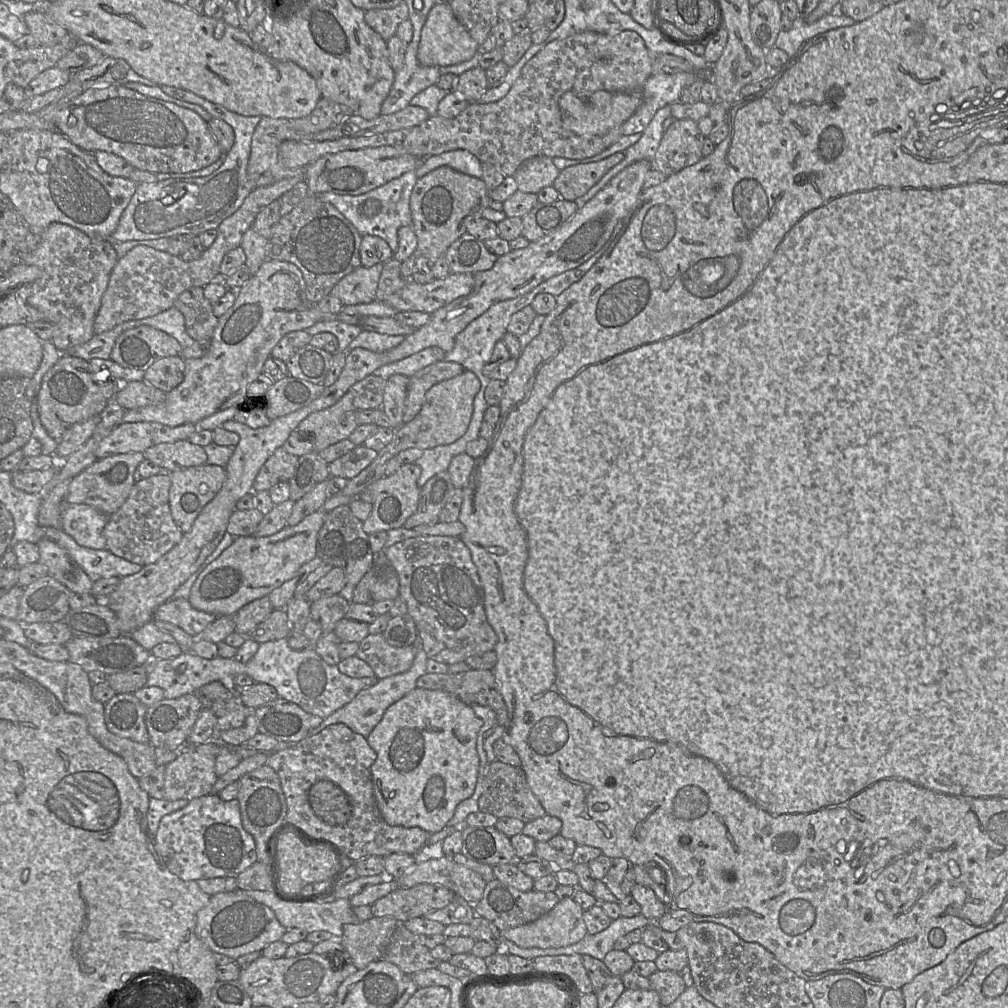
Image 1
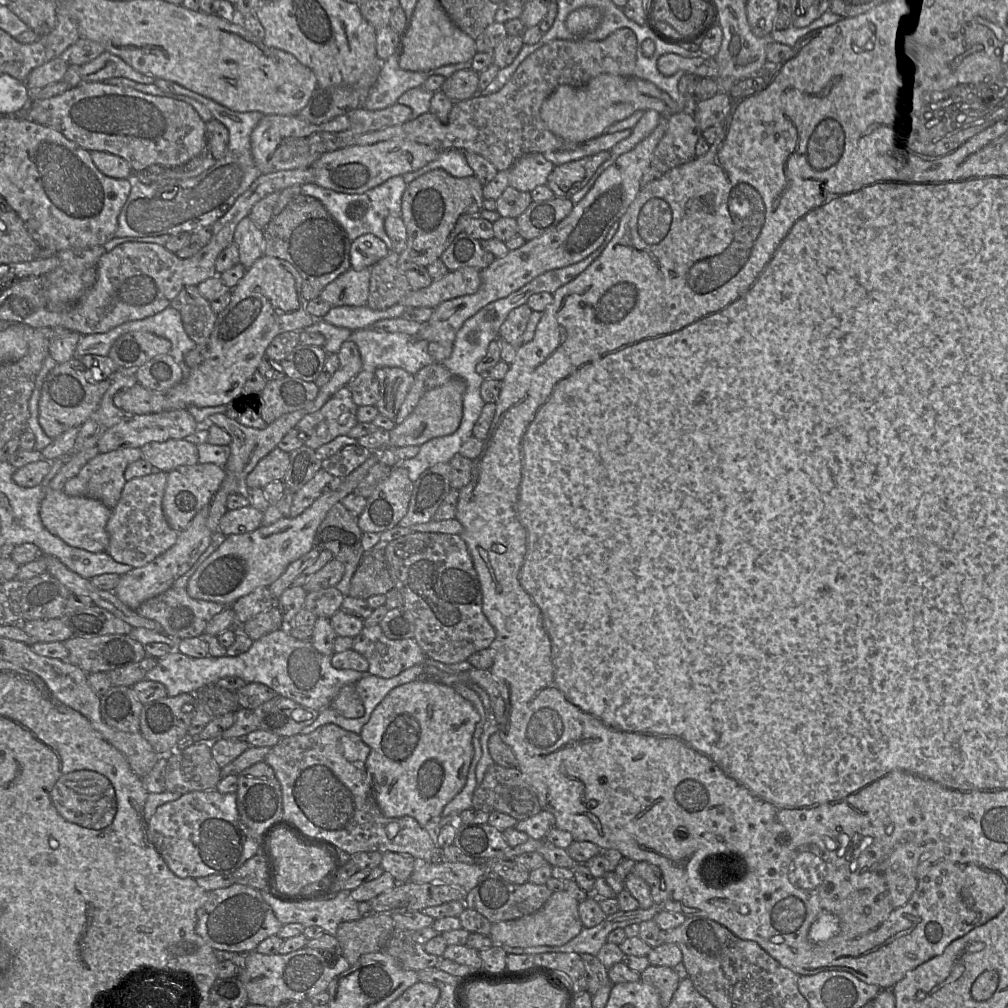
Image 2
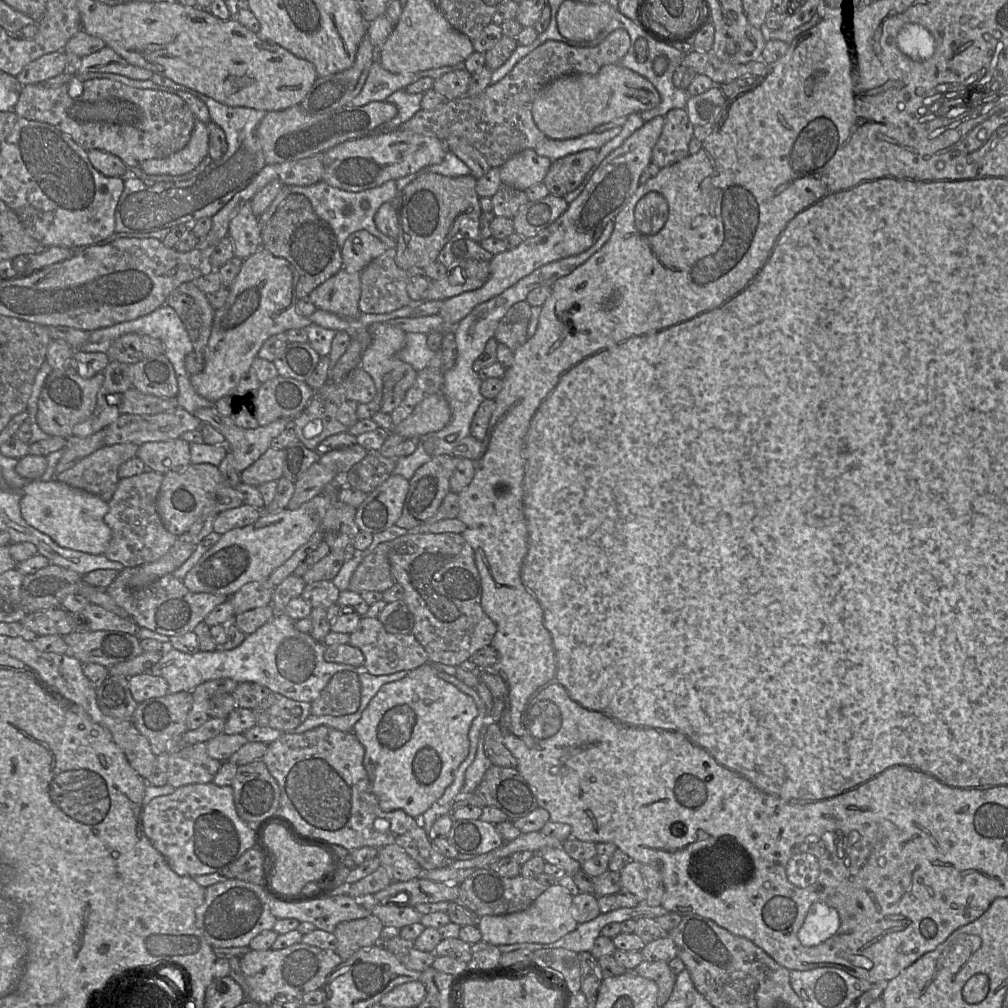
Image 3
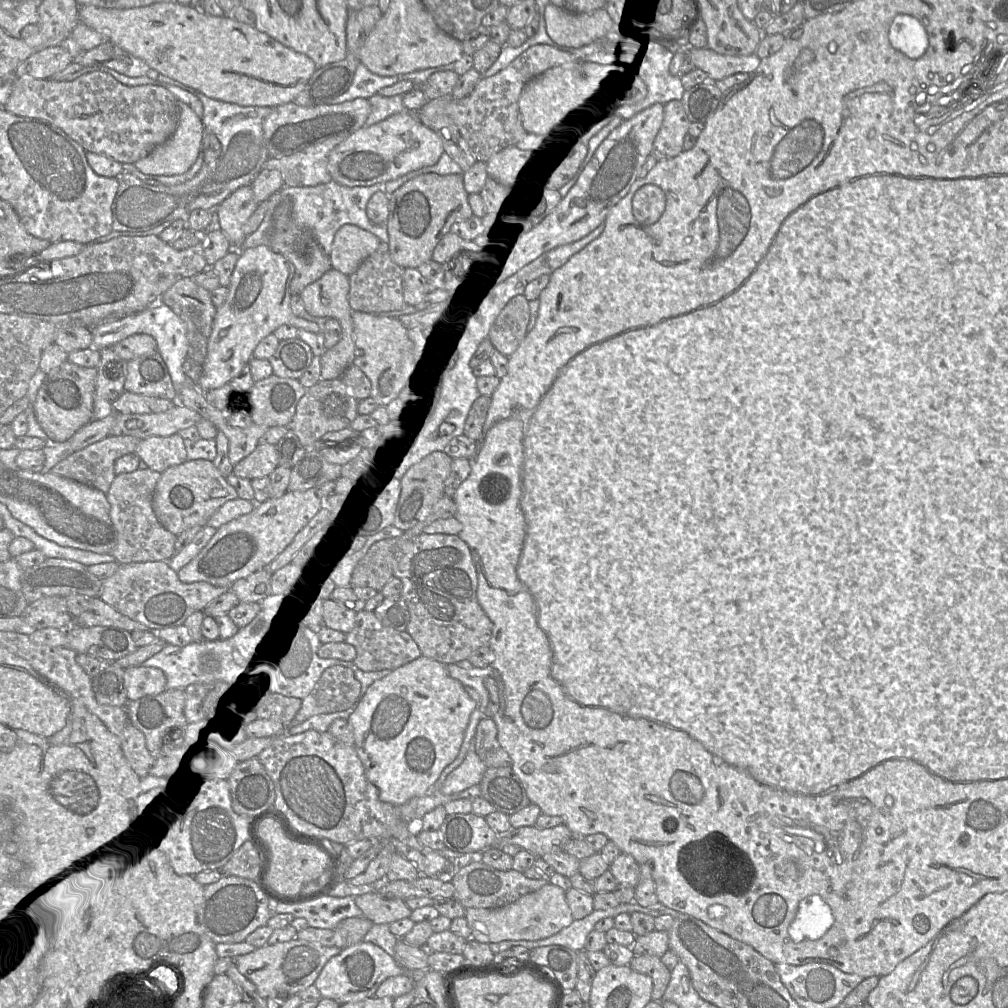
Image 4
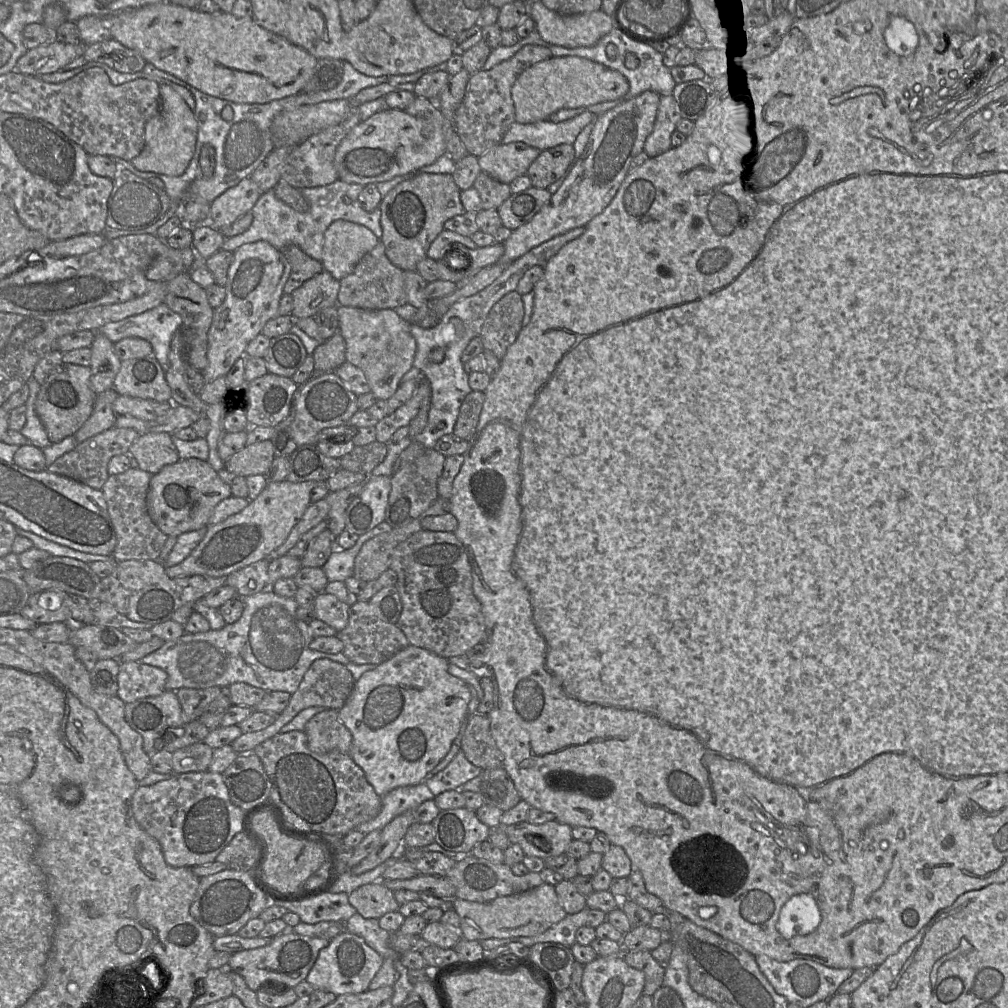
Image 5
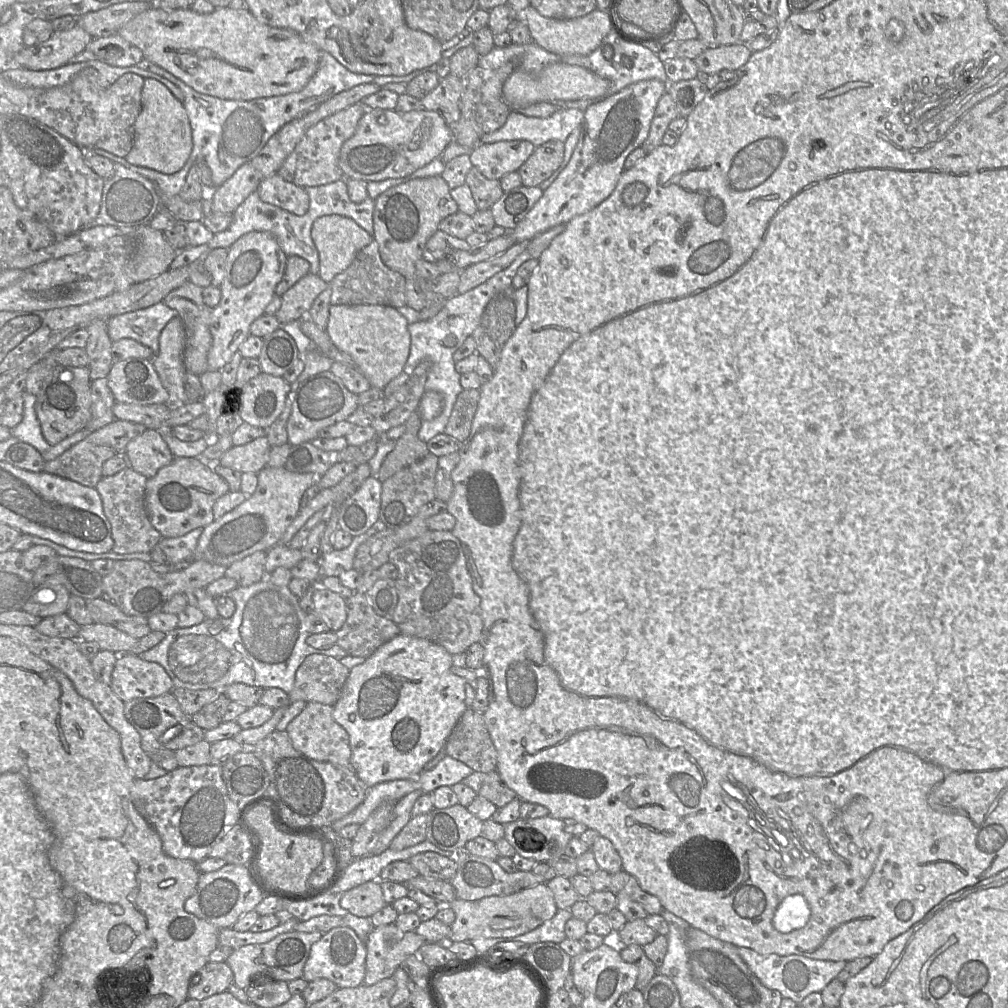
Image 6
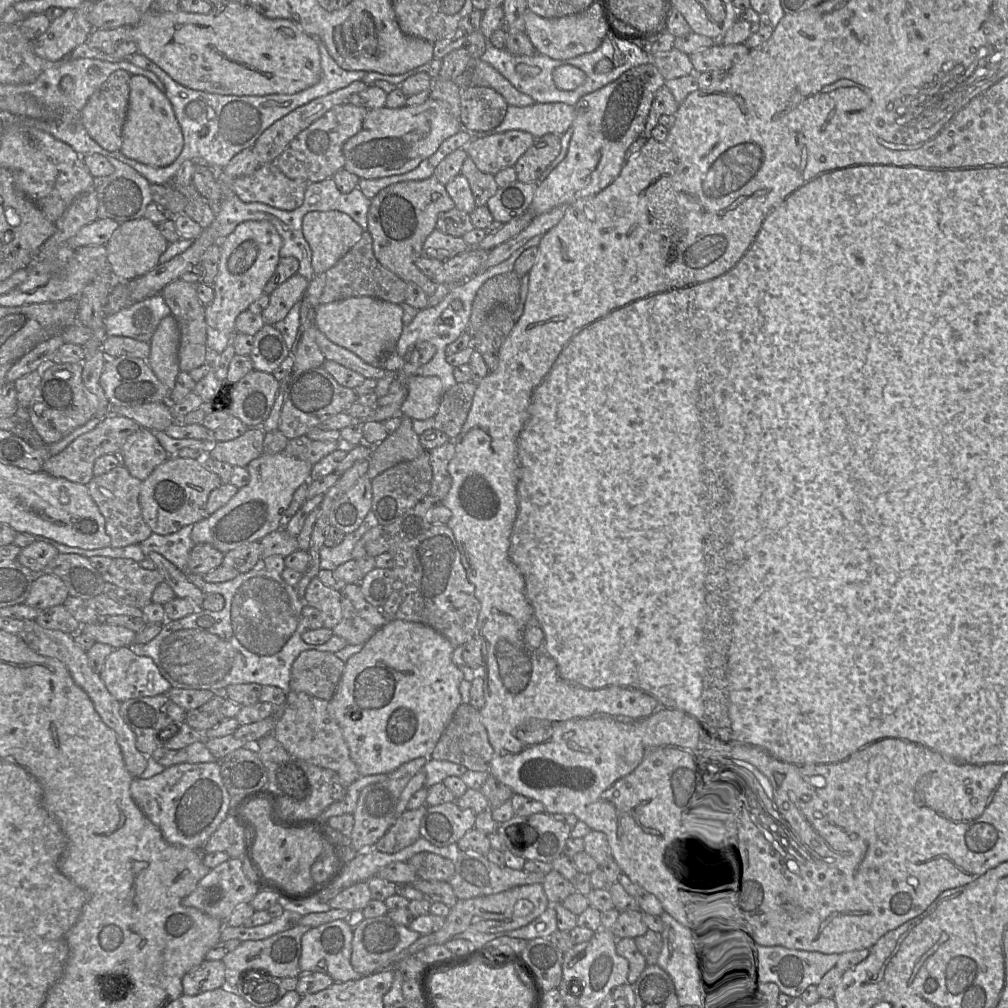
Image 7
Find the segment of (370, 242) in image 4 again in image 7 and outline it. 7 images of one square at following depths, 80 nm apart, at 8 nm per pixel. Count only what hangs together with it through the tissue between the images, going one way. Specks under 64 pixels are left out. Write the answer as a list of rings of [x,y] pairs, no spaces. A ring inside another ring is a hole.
[[[314,211],[302,221],[303,235],[312,251],[314,274],[325,274],[362,237],[363,229],[339,211]]]

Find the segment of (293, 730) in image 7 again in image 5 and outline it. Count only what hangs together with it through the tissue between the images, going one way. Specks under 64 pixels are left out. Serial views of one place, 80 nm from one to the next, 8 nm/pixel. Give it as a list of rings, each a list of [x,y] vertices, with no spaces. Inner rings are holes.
[[[322,709],[305,725],[308,747],[316,753],[338,751],[351,755],[352,735],[340,721],[338,710]]]

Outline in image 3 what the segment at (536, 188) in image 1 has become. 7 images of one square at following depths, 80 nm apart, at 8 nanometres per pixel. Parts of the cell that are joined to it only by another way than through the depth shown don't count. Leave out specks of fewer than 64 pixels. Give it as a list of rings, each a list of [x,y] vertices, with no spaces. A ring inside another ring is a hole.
[[[533,149],[523,150],[499,167],[501,182],[525,191],[543,182],[551,163],[549,158],[537,154]]]

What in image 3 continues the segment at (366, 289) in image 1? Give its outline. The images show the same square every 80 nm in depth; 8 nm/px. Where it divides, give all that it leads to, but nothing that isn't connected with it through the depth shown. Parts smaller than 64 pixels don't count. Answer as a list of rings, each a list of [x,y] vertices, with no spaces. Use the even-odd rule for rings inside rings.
[[[341,269],[315,288],[309,294],[308,299],[318,310],[353,319],[361,313],[359,310],[360,295],[360,273]]]

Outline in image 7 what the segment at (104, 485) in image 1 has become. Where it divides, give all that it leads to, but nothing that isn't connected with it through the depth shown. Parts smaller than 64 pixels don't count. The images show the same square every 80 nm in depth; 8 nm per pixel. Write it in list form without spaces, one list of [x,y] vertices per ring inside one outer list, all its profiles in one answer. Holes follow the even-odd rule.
[[[110,412],[103,417],[94,430],[79,436],[60,454],[47,458],[43,471],[55,477],[63,477],[69,481],[86,485],[94,477],[93,467],[95,461],[100,456],[121,451],[126,439],[141,429],[143,429],[141,425],[133,419]]]

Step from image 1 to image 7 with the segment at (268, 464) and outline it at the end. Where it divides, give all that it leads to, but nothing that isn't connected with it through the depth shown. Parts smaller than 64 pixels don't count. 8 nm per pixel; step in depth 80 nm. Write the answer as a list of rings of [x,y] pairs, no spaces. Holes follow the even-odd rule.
[[[249,428],[234,440],[211,441],[208,456],[232,466],[246,468],[252,460],[264,453],[264,436],[265,432],[262,428]]]

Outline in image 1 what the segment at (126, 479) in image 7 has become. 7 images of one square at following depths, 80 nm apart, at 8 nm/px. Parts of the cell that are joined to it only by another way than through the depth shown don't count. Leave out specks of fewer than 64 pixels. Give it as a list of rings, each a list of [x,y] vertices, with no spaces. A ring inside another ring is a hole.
[[[157,474],[138,480],[123,505],[109,515],[104,526],[106,549],[130,562],[145,566],[159,560],[178,544],[183,536],[169,507],[169,475]]]

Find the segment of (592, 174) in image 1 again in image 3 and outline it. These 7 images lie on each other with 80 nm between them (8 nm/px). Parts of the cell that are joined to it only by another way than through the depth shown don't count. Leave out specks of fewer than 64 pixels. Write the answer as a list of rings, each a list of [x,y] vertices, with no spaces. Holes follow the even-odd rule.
[[[597,149],[583,150],[552,161],[542,183],[551,194],[564,197],[576,190],[596,167],[599,151]]]

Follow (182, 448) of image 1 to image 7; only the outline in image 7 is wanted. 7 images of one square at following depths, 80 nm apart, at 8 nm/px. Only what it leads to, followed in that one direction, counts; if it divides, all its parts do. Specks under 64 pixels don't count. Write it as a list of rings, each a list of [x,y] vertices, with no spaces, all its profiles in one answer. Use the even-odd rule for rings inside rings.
[[[146,428],[130,435],[123,444],[121,452],[123,466],[133,477],[141,481],[170,458],[154,432]]]

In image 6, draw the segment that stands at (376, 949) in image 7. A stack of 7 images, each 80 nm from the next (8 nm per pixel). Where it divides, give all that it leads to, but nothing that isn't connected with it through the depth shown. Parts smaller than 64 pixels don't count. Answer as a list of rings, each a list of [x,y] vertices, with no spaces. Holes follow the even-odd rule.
[[[394,923],[374,927],[364,942],[367,955],[363,984],[371,986],[393,977],[401,963],[408,956],[417,954],[425,943],[416,932],[404,932]]]

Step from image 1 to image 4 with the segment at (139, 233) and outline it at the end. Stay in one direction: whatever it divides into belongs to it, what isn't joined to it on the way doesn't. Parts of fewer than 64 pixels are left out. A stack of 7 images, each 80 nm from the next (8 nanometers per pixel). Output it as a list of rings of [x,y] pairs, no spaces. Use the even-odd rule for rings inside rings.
[[[152,68],[147,71],[147,76],[191,92],[201,100],[204,109],[201,120],[205,130],[213,132],[219,139],[221,153],[216,160],[204,164],[193,179],[174,186],[151,185],[127,171],[120,173],[116,176],[119,188],[112,205],[114,231],[151,231],[165,222],[186,220],[195,209],[215,211],[234,191],[249,185],[269,159],[263,135],[263,122],[275,107],[240,106],[213,99]]]

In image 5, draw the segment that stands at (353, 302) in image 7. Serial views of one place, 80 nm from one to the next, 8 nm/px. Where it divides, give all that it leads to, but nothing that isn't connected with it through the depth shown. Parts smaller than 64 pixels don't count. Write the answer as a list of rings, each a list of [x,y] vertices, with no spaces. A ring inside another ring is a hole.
[[[338,305],[337,314],[339,333],[346,344],[346,361],[364,373],[371,392],[378,400],[387,401],[397,391],[403,376],[413,368],[416,341],[410,333],[410,323],[402,319],[394,309],[368,310]]]

